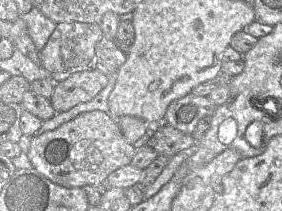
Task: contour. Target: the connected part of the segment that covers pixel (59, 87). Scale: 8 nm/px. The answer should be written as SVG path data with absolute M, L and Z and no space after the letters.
M92 69L71 74L67 79L54 83L50 98L56 114L65 112L74 106L91 101L107 85L109 76Z

